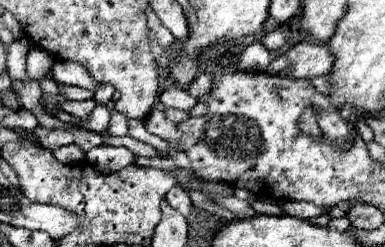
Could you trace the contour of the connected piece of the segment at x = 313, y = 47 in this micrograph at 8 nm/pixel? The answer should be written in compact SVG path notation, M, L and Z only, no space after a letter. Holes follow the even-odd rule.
M300 42L296 46L292 46L288 52L276 56L266 74L272 76L290 76L290 78L318 78L318 76L326 76L330 72L334 64L334 58L328 50L326 44L320 42ZM286 70L290 70L290 74L286 74Z

